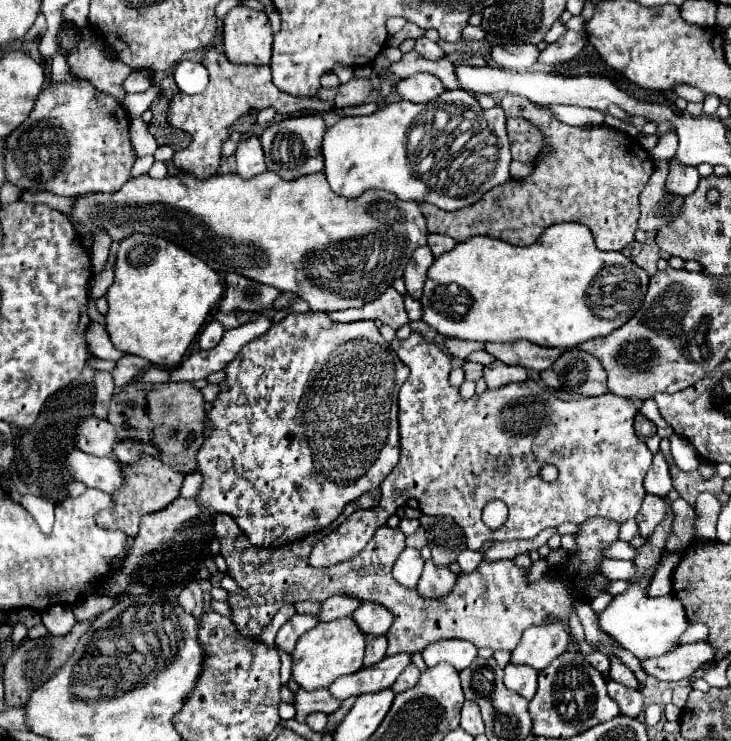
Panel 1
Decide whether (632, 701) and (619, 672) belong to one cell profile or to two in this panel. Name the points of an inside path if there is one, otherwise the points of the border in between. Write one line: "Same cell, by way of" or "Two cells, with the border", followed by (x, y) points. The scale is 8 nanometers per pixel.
Two cells, with the border (608, 678), (615, 680), (616, 682), (619, 682), (621, 685), (627, 686), (629, 689), (639, 689)

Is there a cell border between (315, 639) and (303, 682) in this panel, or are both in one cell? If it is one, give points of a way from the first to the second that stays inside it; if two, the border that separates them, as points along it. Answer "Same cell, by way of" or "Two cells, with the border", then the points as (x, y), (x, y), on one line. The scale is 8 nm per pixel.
Same cell, by way of (308, 677)

